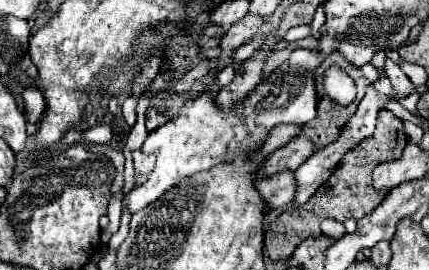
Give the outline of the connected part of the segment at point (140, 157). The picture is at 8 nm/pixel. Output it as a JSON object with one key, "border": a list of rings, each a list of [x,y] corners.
{"border":[[[135,150],[133,160],[135,160],[135,176],[137,178],[141,178],[141,172],[149,174],[149,170],[153,168],[153,158],[149,158],[149,154],[141,154],[139,150]]]}

